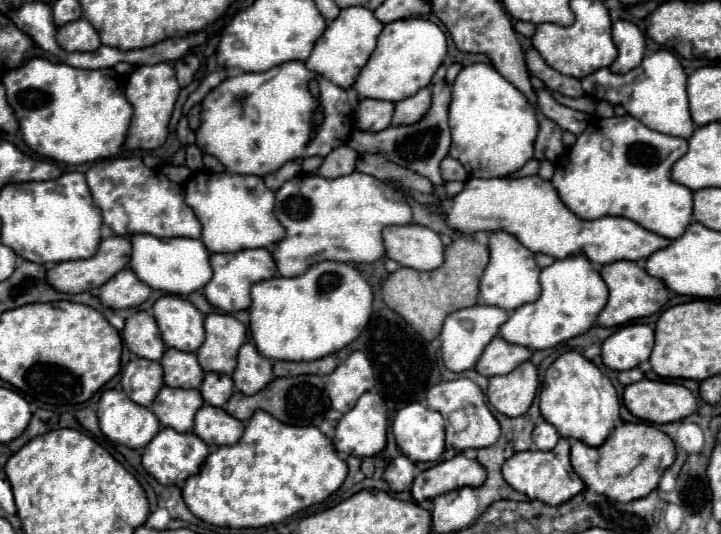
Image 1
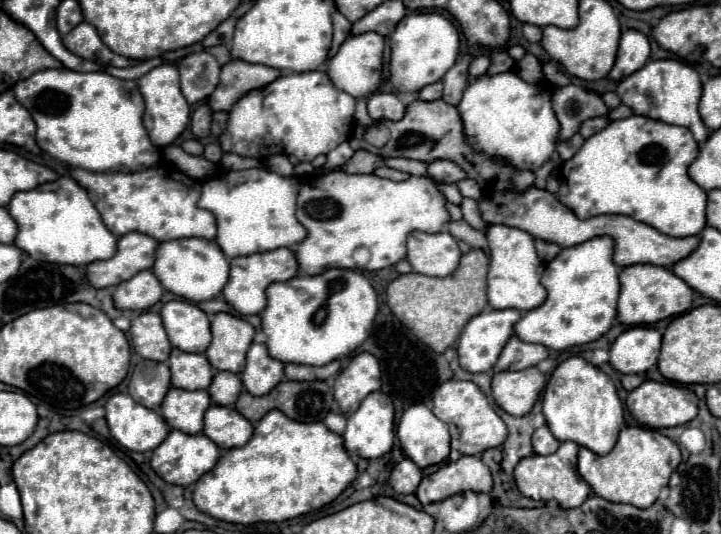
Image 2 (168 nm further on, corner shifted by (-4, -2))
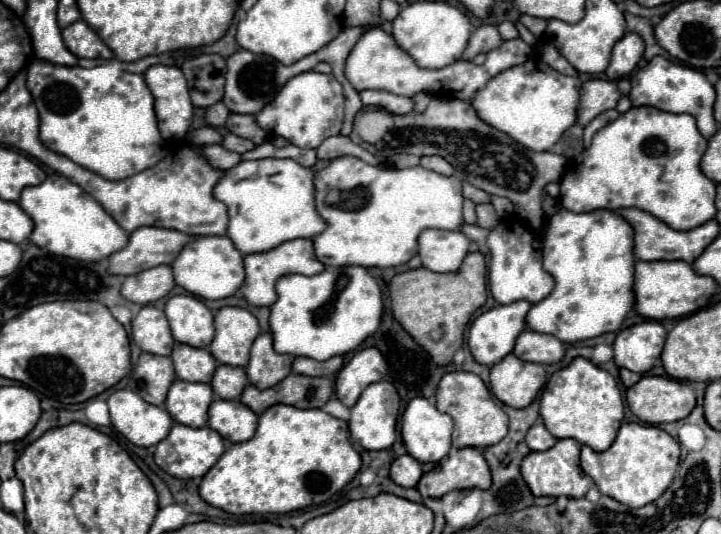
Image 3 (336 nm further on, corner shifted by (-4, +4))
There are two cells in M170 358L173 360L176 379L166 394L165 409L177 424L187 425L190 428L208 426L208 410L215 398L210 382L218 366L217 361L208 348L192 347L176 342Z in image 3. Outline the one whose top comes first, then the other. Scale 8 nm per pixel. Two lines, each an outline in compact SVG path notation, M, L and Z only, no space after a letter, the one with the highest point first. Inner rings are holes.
M174 343L172 354L175 376L191 383L210 384L218 366L208 348L192 347Z
M176 378L166 394L164 407L177 424L201 428L208 426L208 410L214 398L210 384Z

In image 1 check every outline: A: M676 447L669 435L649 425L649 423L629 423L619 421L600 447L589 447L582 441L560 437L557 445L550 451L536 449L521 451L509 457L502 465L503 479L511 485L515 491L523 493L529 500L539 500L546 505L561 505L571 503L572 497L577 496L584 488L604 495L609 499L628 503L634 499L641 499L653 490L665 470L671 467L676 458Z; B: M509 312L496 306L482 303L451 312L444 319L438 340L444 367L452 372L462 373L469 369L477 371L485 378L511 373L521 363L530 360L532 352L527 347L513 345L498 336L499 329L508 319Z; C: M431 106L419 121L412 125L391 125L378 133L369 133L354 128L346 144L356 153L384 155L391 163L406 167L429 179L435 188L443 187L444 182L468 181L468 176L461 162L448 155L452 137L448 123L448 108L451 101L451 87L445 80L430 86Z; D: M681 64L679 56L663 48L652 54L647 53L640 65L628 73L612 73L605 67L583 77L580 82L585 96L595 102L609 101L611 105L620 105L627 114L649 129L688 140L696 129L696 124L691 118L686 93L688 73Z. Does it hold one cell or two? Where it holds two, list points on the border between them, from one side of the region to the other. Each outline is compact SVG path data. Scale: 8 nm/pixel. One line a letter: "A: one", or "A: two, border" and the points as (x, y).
A: two, border (571, 441), (569, 444), (569, 462), (585, 487)
B: two, border (497, 336), (484, 347), (472, 366), (473, 368)
C: two, border (447, 153), (439, 162), (439, 173), (443, 182)
D: one

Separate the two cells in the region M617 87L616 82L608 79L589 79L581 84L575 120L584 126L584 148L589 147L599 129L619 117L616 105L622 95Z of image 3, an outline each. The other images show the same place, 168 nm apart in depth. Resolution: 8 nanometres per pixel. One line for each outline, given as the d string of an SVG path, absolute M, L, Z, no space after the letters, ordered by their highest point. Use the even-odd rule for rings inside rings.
M589 79L578 90L578 106L575 111L576 124L587 126L597 115L608 109L616 109L622 97L617 83L608 79Z
M608 109L608 111L604 111L597 115L593 120L590 121L587 126L584 126L584 135L583 135L583 142L584 148L589 147L590 141L593 138L593 135L599 131L602 127L609 124L611 121L615 121L619 114L616 109Z

